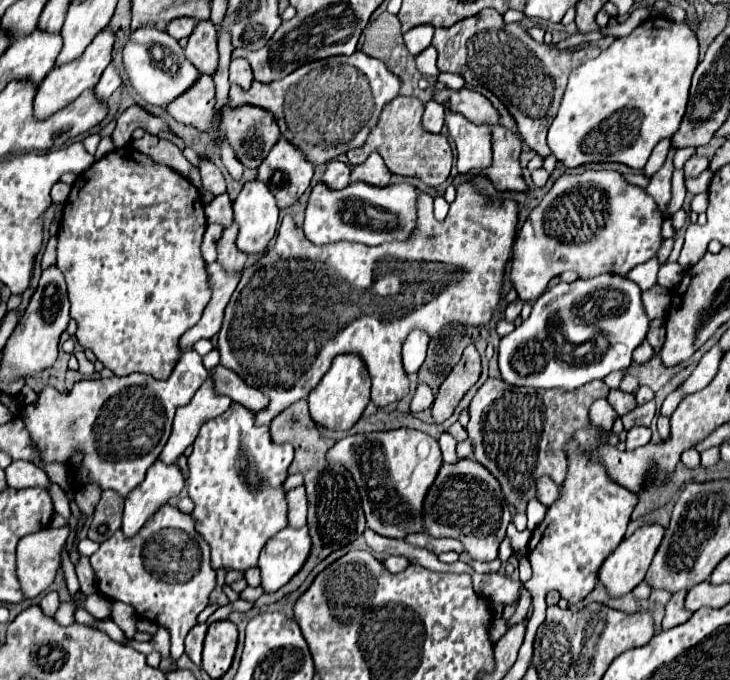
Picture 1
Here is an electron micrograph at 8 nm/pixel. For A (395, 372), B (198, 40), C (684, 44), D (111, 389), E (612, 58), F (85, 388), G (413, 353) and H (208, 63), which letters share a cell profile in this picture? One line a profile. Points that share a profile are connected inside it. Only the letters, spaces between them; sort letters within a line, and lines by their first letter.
A
B H
C E
D F
G

